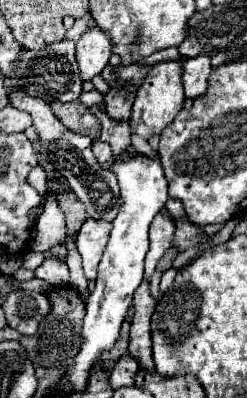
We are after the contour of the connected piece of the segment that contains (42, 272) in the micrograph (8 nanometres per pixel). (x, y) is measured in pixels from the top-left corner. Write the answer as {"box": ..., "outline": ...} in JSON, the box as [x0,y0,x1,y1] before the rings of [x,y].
{"box":[35,259,69,285],"outline":[[[45,259],[43,265],[35,269],[35,277],[43,279],[51,285],[63,285],[69,281],[69,269],[59,259]]]}

